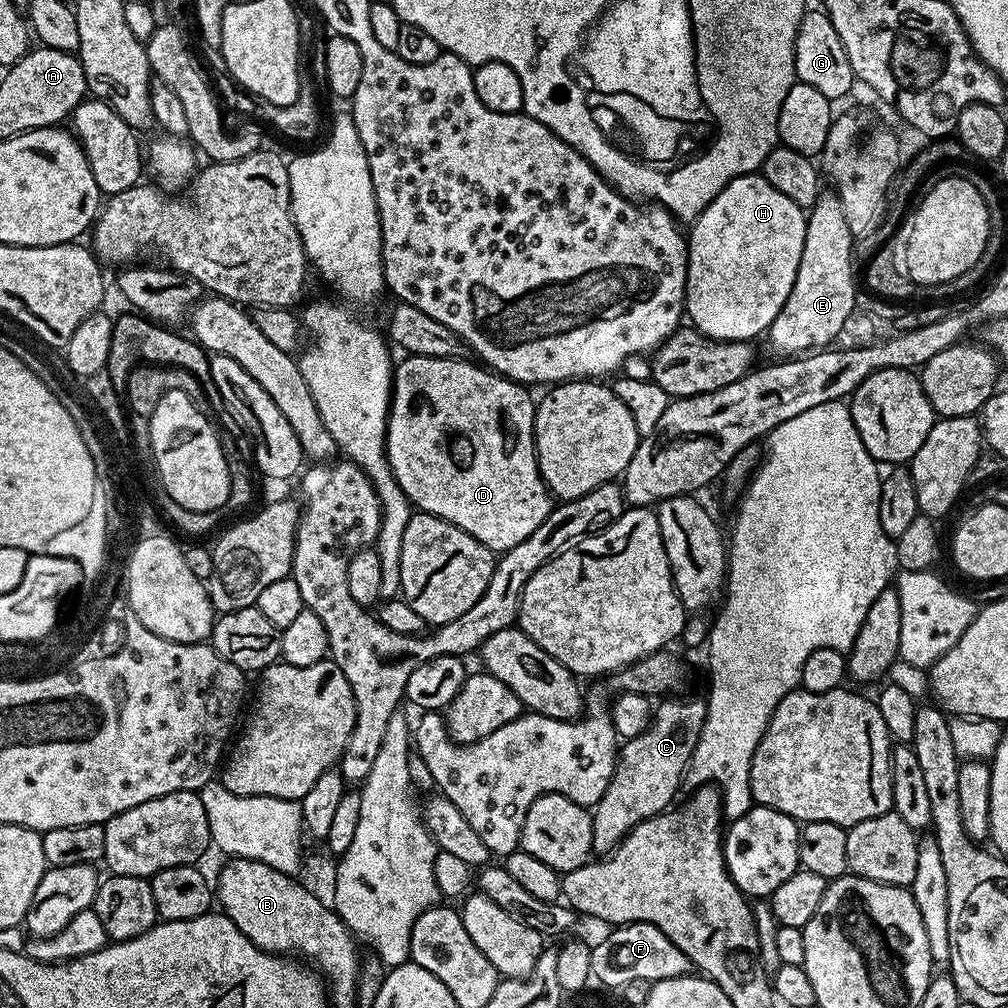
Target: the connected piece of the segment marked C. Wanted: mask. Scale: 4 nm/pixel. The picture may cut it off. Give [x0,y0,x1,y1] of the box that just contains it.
[591,698,708,854]

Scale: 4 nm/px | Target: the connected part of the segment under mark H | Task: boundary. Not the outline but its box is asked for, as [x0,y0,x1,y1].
[685,174,805,341]

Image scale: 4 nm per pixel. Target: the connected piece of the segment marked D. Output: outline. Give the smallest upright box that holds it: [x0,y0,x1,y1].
[384,356,554,554]

